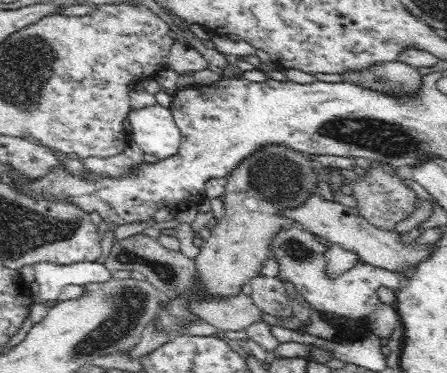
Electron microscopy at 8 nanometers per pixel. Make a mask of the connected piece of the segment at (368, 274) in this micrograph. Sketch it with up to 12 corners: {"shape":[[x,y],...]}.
{"shape":[[299,226],[273,237],[279,279],[317,310],[365,318],[411,276],[361,261],[329,277]]}

